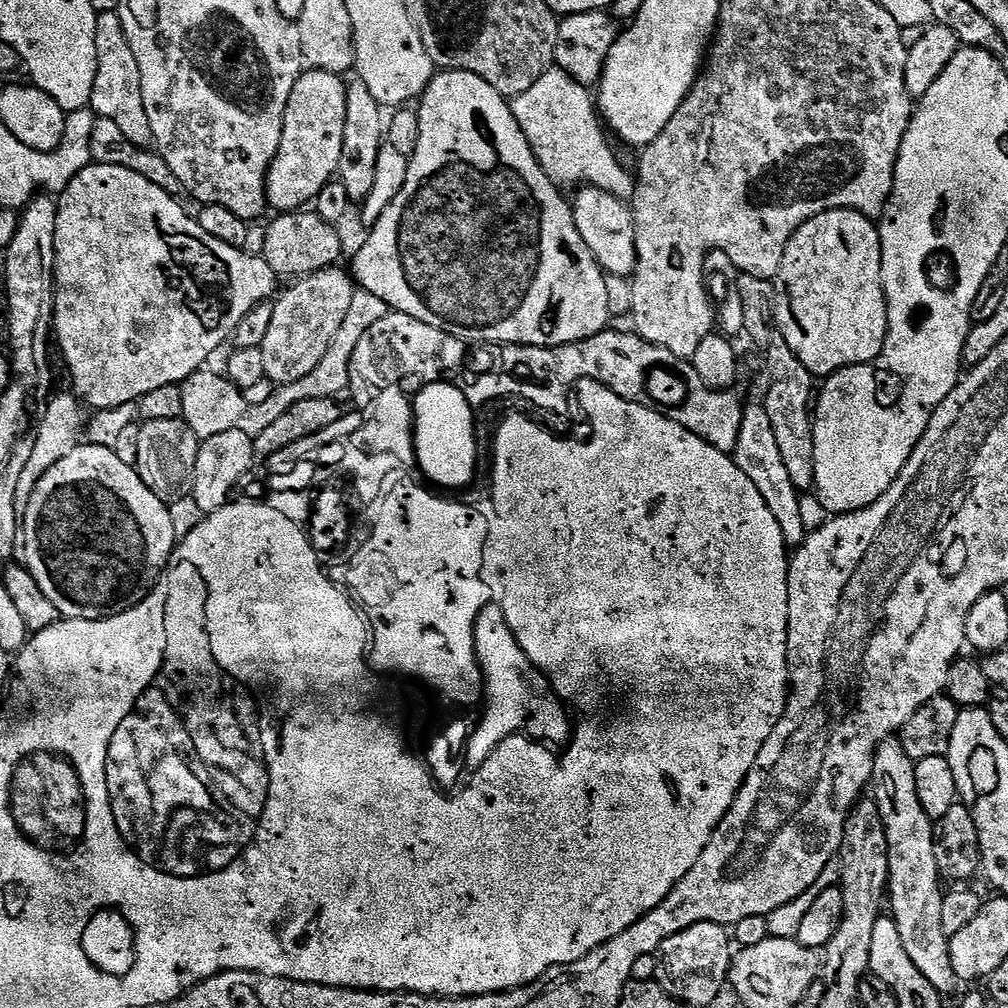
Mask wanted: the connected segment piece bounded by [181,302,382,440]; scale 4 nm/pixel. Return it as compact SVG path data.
M357 303L318 368L298 382L277 387L271 399L264 405L253 406L247 395L225 375L218 376L208 372L209 370L201 370L189 376L181 385L184 398L183 421L199 439L205 440L236 428L261 430L270 423L276 422L292 406L304 399L339 397L339 392L348 383L348 387L353 383L352 355L361 347L360 339L364 336L364 340L382 319L382 312L379 312L381 309L375 303L372 304Z

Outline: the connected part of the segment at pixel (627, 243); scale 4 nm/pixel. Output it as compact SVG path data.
M581 187L572 200L576 228L605 273L631 277L637 266L636 220L631 207L601 189Z

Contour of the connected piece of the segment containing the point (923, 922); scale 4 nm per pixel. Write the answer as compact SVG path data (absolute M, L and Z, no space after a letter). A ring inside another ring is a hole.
M916 832L916 836L912 836L912 840L904 840L904 844L896 848L896 852L890 849L887 895L890 897L890 904L892 900L891 919L895 920L896 928L903 937L904 944L909 948L913 960L937 988L947 990L947 988L957 987L958 981L950 962L948 949L950 938L943 932L942 906L945 893L940 892L942 877L936 868L936 848L937 844L928 844L928 832Z

